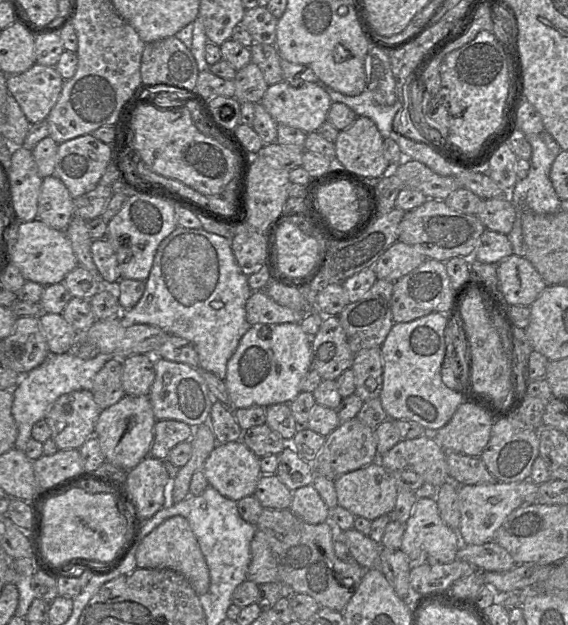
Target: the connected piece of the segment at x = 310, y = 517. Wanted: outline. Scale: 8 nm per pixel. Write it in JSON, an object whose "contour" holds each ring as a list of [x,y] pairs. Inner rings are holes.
{"contour":[[[312,484],[292,491],[292,502],[289,509],[309,524],[328,521],[329,508]]]}

